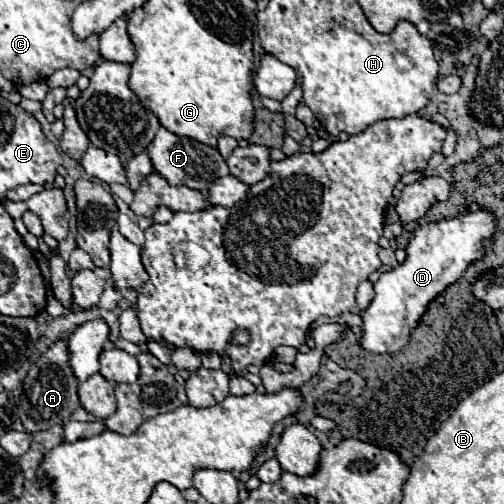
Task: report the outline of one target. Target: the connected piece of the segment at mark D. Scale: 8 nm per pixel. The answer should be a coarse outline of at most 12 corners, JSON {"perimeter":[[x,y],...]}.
{"perimeter":[[476,202],[418,226],[380,276],[362,346],[404,348],[428,302],[490,252]]}

